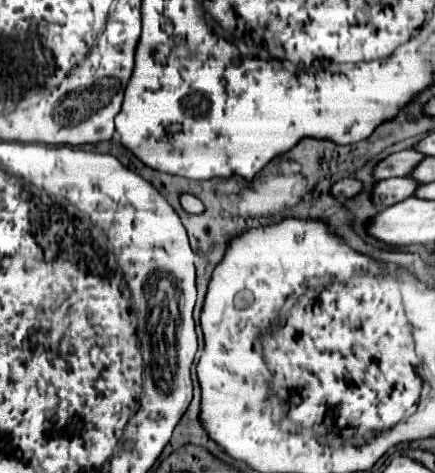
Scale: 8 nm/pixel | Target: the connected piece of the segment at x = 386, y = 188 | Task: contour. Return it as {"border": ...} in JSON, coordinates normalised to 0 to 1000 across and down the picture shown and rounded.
{"border":[[[892,376],[892,381],[874,381],[860,397],[860,427],[878,427],[883,436],[901,436],[915,431],[920,423],[933,423],[943,414],[952,414],[961,389],[947,376]]]}

